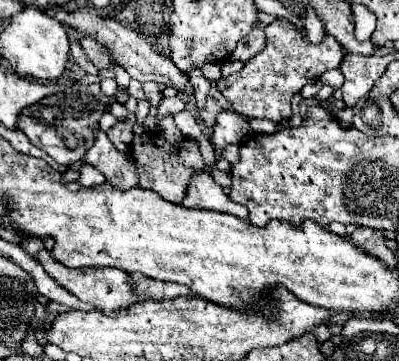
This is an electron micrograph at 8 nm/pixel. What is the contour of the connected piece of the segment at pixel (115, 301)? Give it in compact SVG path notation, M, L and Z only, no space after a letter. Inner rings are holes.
M25 235L21 237L19 241L19 247L29 253L31 257L37 257L37 261L43 265L43 269L47 271L47 275L51 275L61 287L65 287L69 293L73 293L77 299L81 301L87 301L91 303L97 311L105 313L105 315L111 315L111 313L119 313L135 303L143 303L143 301L149 301L149 297L145 295L139 295L135 291L135 285L129 281L129 273L125 273L123 269L111 269L111 267L87 267L87 269L71 269L71 267L65 267L63 263L55 261L53 259L53 253L49 249L45 249L43 241L39 237L31 237L31 235Z

